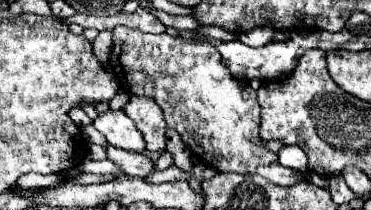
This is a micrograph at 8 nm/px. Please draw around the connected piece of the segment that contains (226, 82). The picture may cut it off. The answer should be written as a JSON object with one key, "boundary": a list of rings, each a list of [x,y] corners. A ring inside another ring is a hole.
{"boundary":[[[115,26],[109,64],[125,92],[135,96],[149,96],[161,106],[167,126],[179,132],[195,158],[213,166],[217,172],[259,174],[279,186],[297,184],[297,170],[281,166],[277,154],[263,146],[263,138],[259,136],[259,106],[255,90],[249,86],[249,82],[241,84],[229,74],[229,70],[225,70],[225,64],[221,62],[221,56],[211,42],[201,38],[187,40],[183,36],[173,38],[169,34],[143,34],[141,30]]]}

